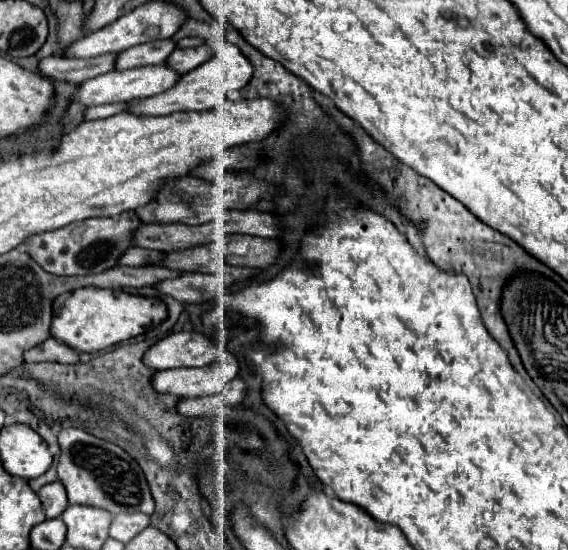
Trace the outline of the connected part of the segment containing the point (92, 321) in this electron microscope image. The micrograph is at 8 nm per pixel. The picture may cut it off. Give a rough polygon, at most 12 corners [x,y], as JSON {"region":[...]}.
{"region":[[93,286],[57,296],[51,336],[105,350],[167,318],[159,298]]}

